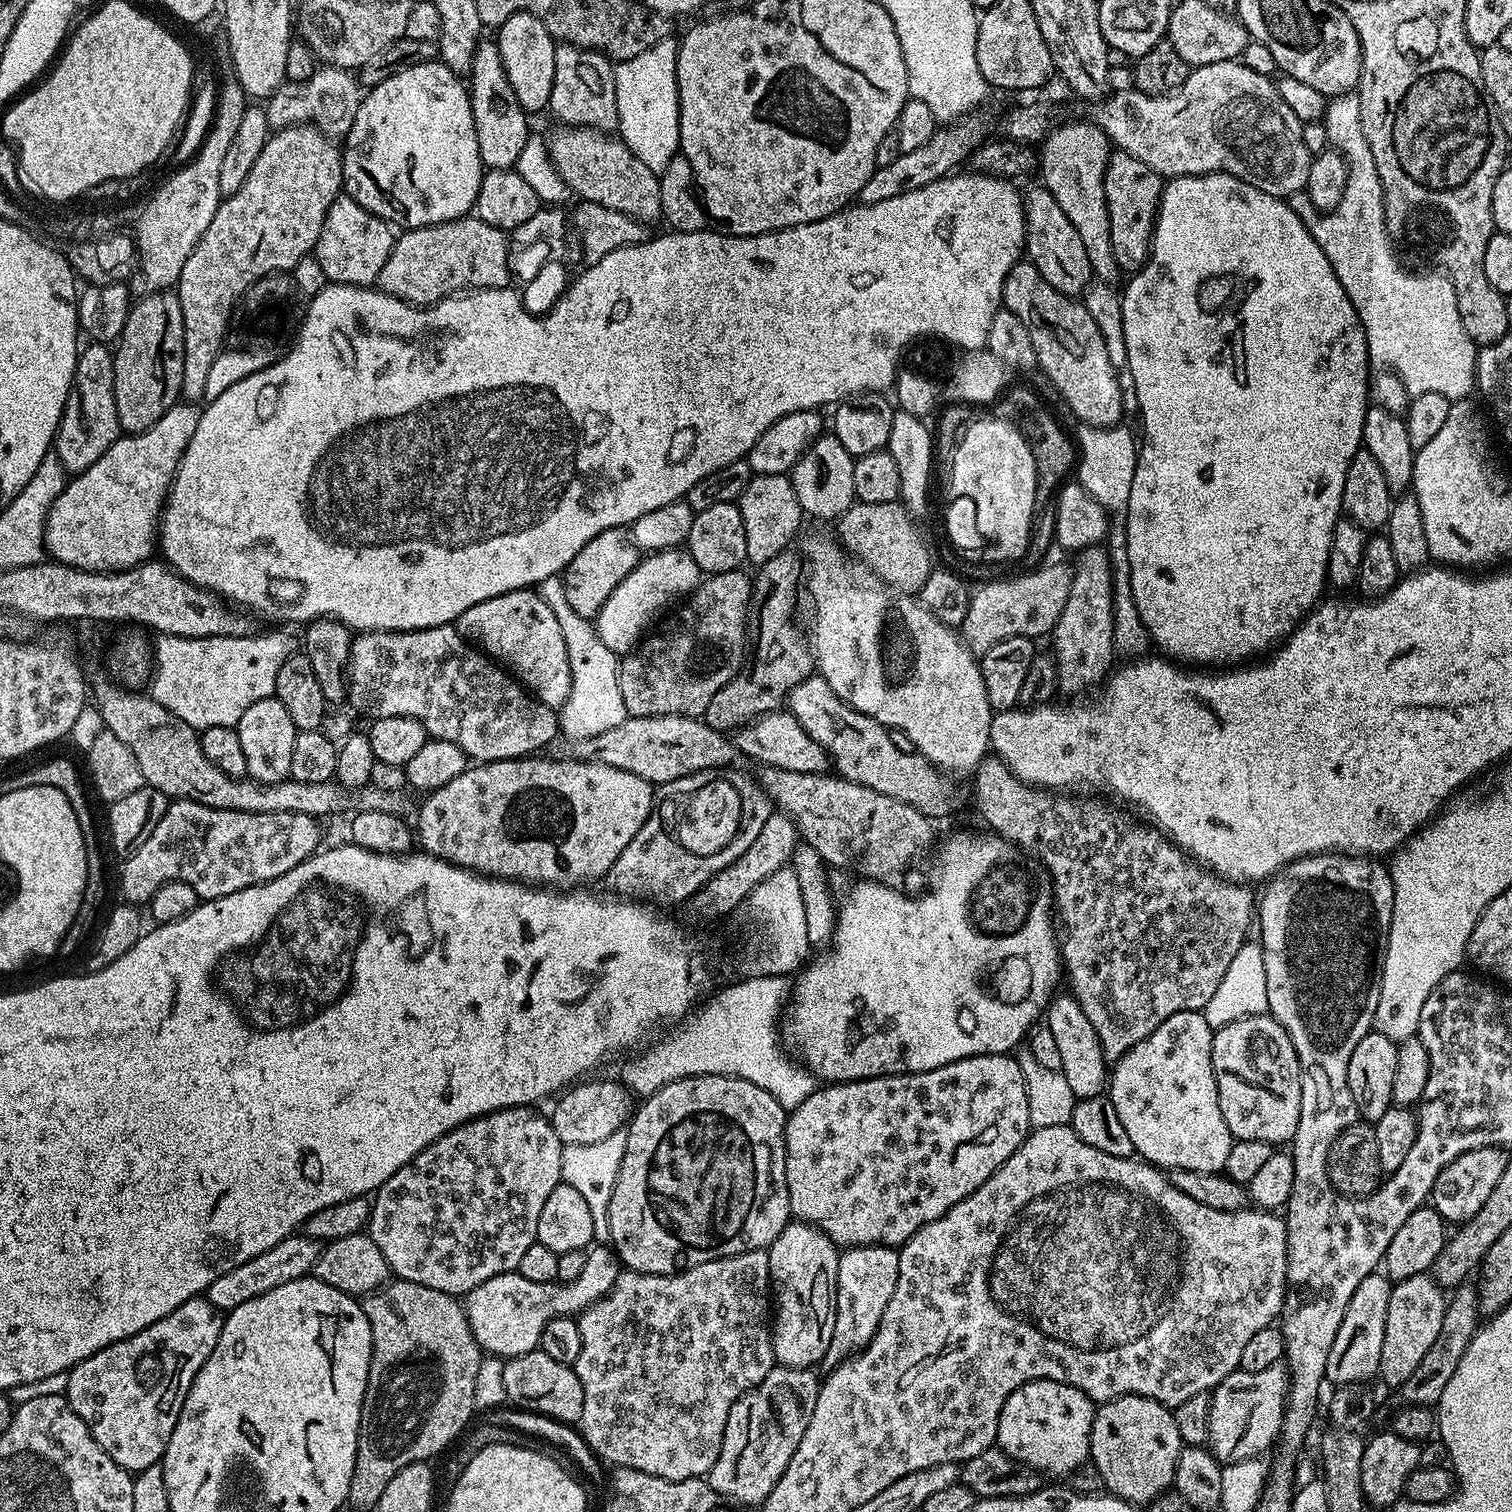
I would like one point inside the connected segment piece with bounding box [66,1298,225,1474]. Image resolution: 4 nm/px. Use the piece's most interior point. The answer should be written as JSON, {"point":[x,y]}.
{"point":[130,1393]}

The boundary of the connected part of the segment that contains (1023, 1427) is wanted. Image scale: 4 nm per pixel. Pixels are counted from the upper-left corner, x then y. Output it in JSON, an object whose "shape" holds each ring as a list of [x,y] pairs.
{"shape":[[[1032,1380],[1032,1388],[1025,1388],[1024,1392],[1014,1390],[1016,1396],[1010,1394],[1012,1400],[1006,1398],[1008,1408],[1002,1406],[1004,1420],[998,1418],[996,1427],[996,1444],[1002,1451],[1019,1464],[1024,1464],[1033,1472],[1048,1476],[1068,1476],[1080,1463],[1089,1459],[1090,1430],[1096,1417],[1094,1401],[1080,1388],[1075,1388],[1062,1382],[1053,1380]]]}

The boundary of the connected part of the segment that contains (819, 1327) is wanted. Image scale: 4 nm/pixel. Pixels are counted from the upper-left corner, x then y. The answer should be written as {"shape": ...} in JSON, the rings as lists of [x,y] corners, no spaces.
{"shape":[[[803,1222],[787,1224],[766,1251],[768,1278],[774,1293],[774,1323],[770,1331],[775,1363],[815,1369],[823,1361],[834,1334],[840,1252],[826,1233]]]}

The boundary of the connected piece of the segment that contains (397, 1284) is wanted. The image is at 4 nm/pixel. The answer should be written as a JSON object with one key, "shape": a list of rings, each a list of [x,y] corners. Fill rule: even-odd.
{"shape":[[[396,1278],[371,1293],[363,1306],[372,1324],[372,1357],[347,1503],[372,1510],[398,1470],[431,1461],[431,1456],[438,1455],[467,1426],[474,1414],[474,1382],[484,1352],[468,1325],[465,1305],[442,1290],[430,1290],[430,1286]]]}

